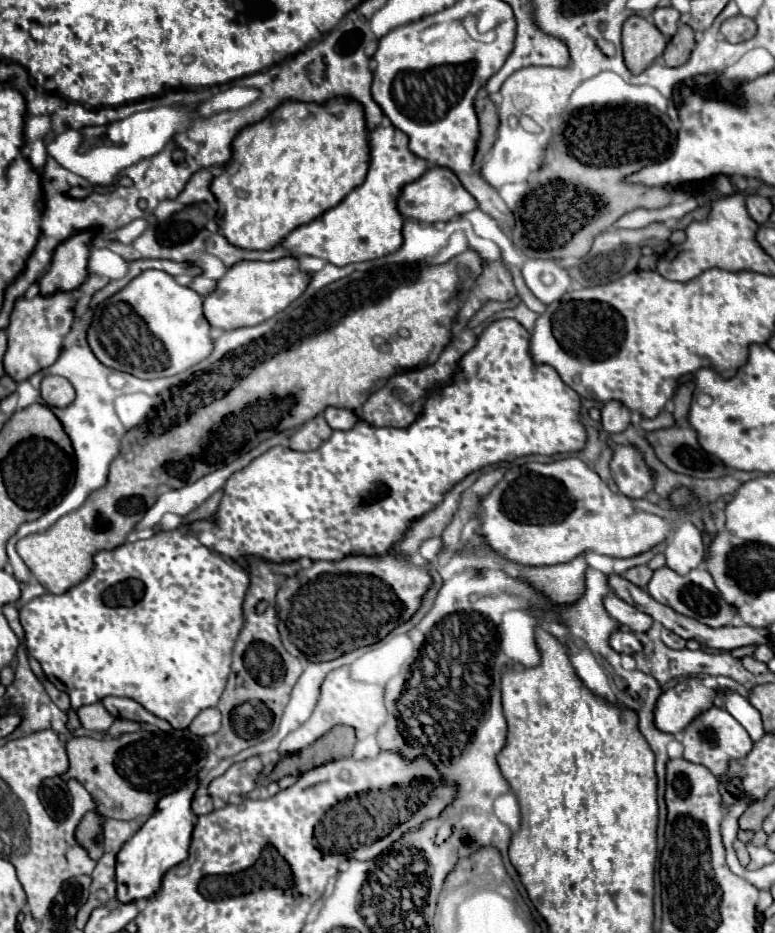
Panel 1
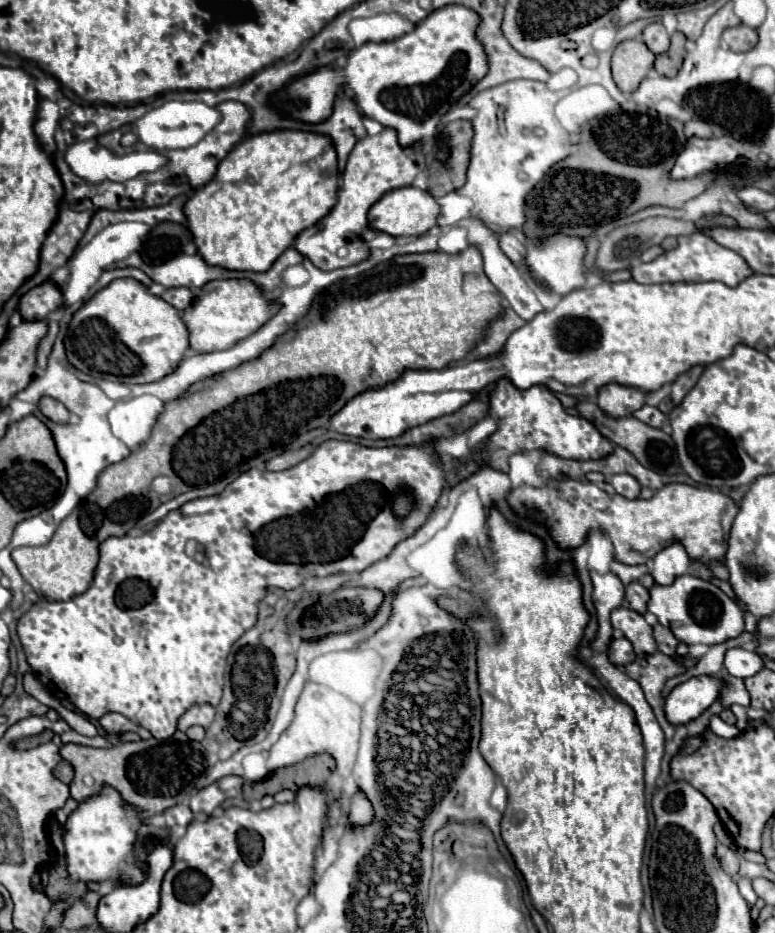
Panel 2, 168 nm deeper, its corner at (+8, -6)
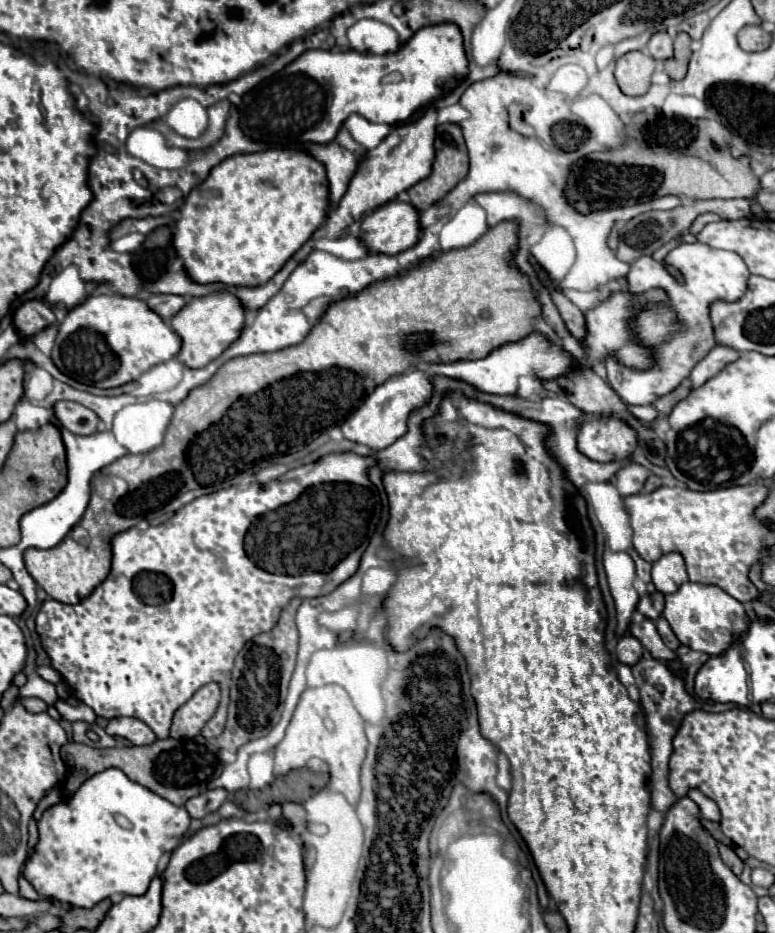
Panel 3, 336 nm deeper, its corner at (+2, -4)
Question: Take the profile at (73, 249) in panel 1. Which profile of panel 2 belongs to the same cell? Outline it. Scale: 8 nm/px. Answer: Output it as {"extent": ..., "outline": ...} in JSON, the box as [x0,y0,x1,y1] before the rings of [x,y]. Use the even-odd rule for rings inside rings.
{"extent":[19,281,63,321],"outline":[[[47,281],[39,287],[33,287],[31,291],[27,291],[27,295],[21,297],[19,313],[23,321],[43,321],[49,317],[49,313],[61,307],[61,301],[63,297],[59,295],[59,289],[51,281]]]}

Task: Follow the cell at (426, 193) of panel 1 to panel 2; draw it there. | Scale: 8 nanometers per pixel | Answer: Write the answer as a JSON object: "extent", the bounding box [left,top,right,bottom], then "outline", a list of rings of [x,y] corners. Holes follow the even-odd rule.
{"extent":[367,185,439,237],"outline":[[[409,185],[409,187],[401,187],[401,189],[393,189],[385,193],[379,199],[379,203],[371,207],[367,219],[371,223],[371,229],[375,231],[381,231],[393,237],[419,237],[431,231],[433,227],[437,227],[437,215],[439,215],[439,205],[429,195],[429,191]]]}

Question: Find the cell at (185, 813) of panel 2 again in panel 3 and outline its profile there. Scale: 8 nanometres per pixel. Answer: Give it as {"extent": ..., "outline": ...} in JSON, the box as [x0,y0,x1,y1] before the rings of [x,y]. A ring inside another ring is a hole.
{"extent":[23,769,191,907],"outline":[[[105,769],[85,781],[69,801],[63,801],[43,813],[37,823],[39,843],[33,857],[23,865],[23,873],[41,897],[55,897],[57,901],[77,907],[93,907],[113,893],[145,895],[151,879],[157,875],[157,863],[163,851],[177,847],[179,839],[189,829],[189,823],[191,817],[185,807],[177,807],[129,781],[121,769]]]}

